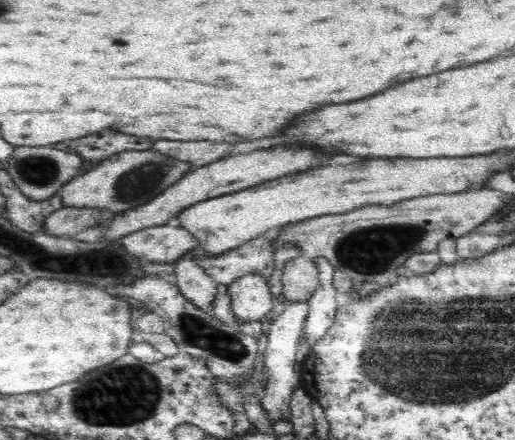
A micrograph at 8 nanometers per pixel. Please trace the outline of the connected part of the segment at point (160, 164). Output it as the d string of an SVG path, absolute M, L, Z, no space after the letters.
M127 150L109 157L95 169L87 171L85 175L69 180L61 189L58 189L57 195L61 197L61 203L65 207L103 208L118 214L157 197L161 191L165 191L169 185L173 185L177 179L181 179L189 171L191 171L189 163L167 157L163 153Z

